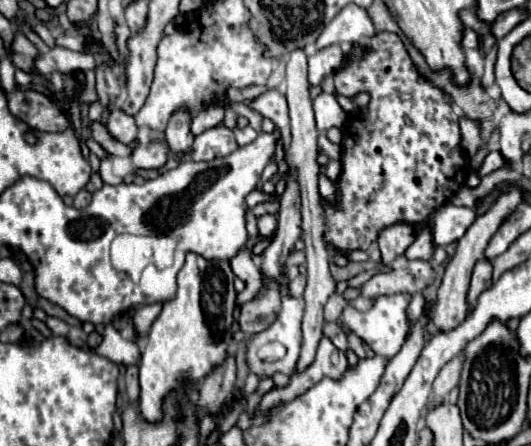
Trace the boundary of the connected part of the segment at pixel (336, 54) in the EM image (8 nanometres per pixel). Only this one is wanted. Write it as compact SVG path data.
M332 44L328 48L322 48L314 54L308 56L308 64L310 64L310 74L308 74L308 80L312 86L318 86L324 82L326 76L334 74L340 64L344 60L344 52L338 44Z

